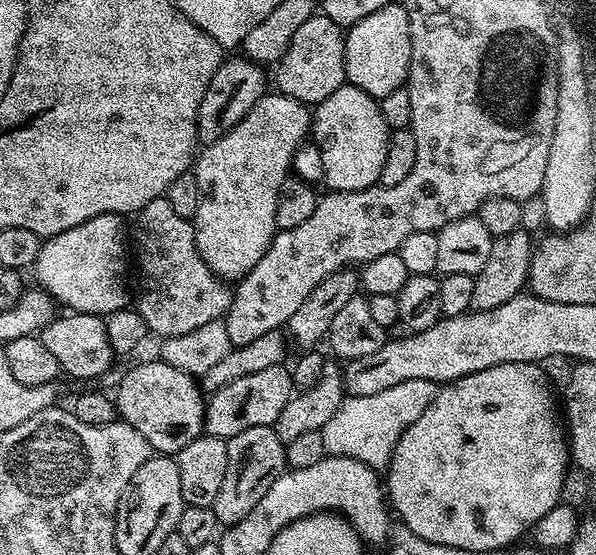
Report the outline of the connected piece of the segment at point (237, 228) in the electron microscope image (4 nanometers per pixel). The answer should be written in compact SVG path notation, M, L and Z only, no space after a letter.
M267 93L224 137L215 143L205 144L193 164L192 170L200 185L200 209L196 209L192 220L196 249L202 260L219 278L237 281L246 275L264 257L270 248L278 226L276 205L282 191L282 182L291 174L290 162L302 143L302 138L312 131L312 111L309 106L281 93Z

